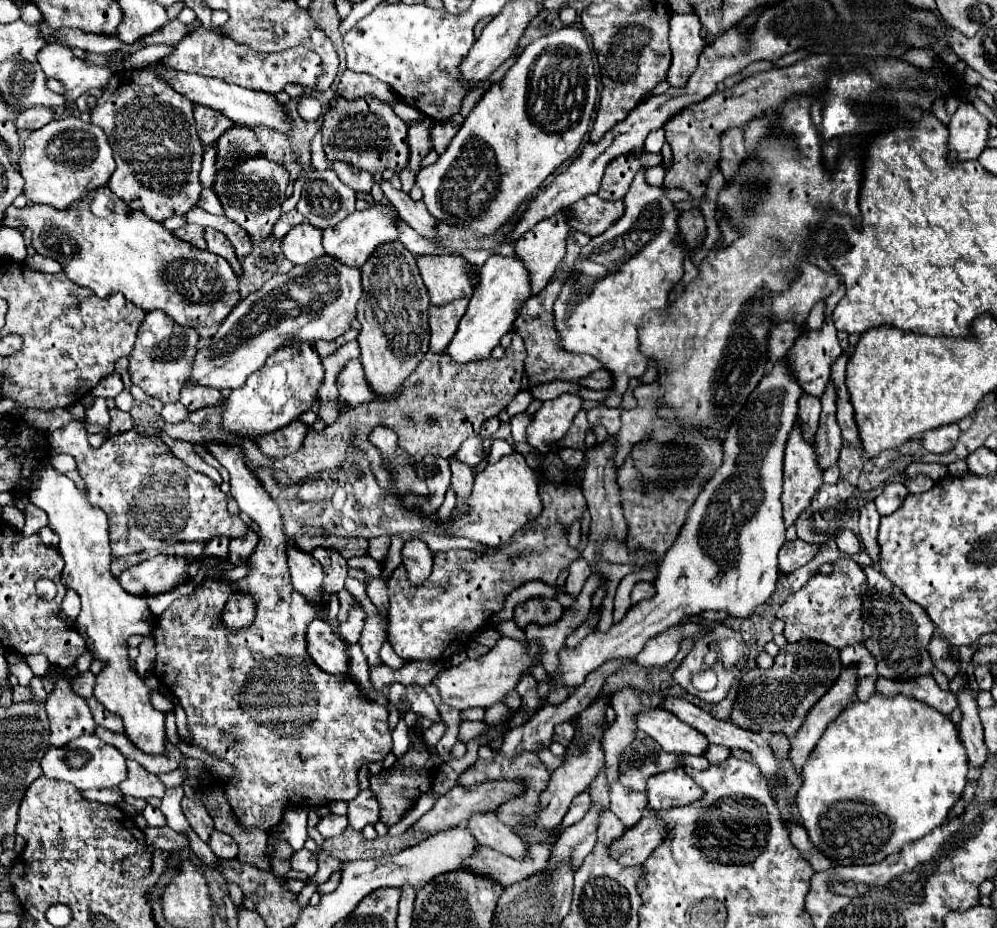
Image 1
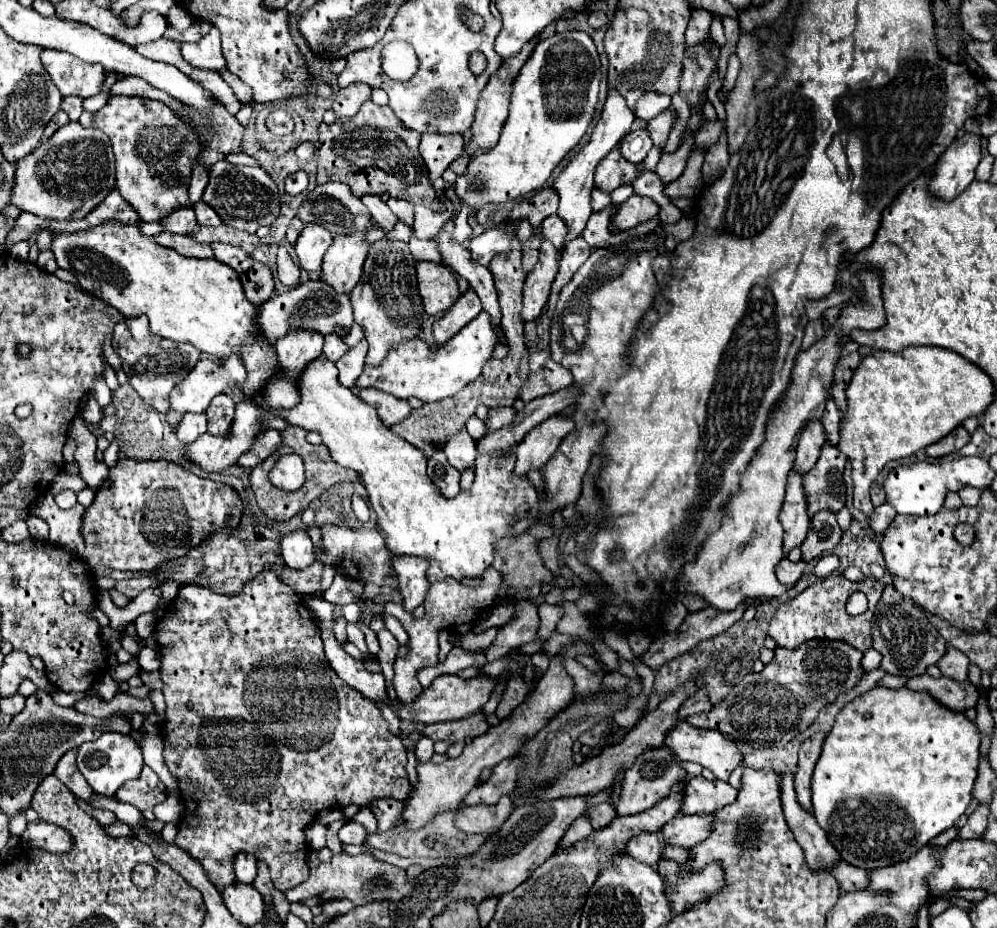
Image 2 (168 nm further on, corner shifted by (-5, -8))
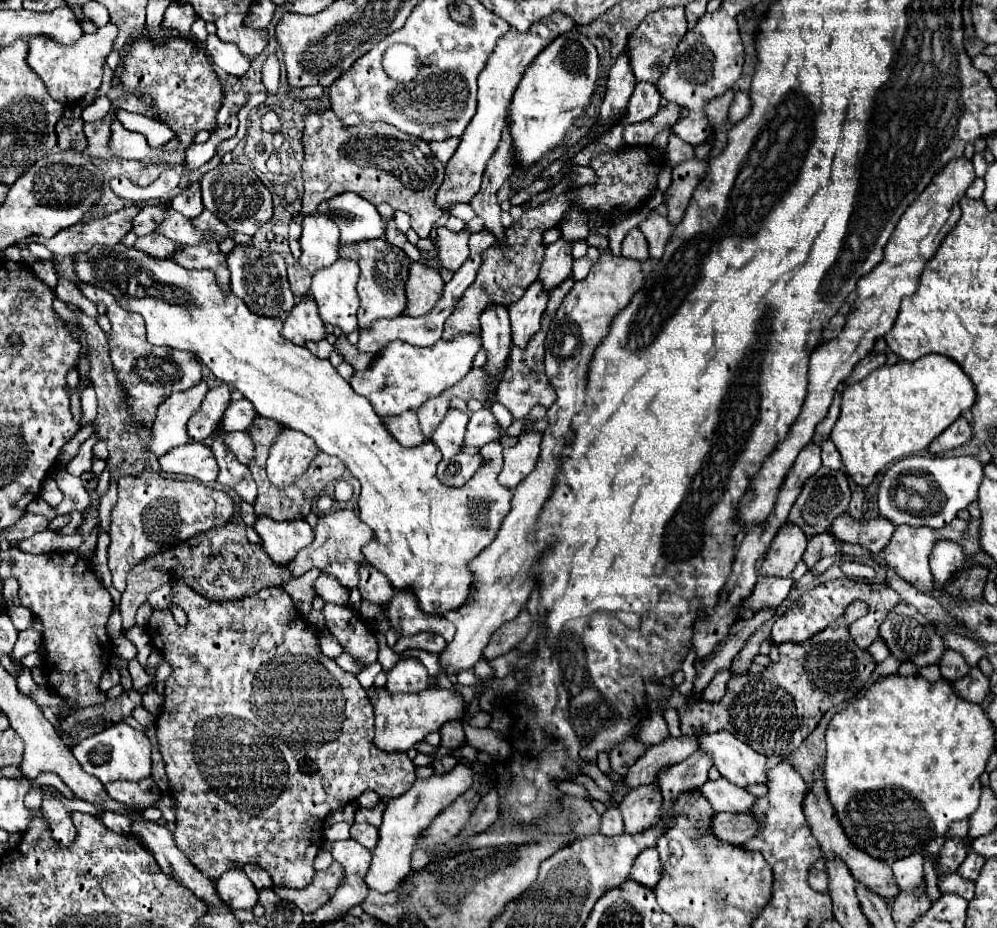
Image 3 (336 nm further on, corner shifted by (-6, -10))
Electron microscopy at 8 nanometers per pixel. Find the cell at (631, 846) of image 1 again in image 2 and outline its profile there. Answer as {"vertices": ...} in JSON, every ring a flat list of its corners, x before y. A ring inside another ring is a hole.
{"vertices":[[679,815,663,827,661,837,667,845,689,849,709,837,709,831,713,831,713,815]]}

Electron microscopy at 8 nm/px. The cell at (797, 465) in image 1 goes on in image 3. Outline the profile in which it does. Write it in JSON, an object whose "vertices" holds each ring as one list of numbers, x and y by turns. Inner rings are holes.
{"vertices":[[786,521,778,535,774,537,764,563,760,567,762,575,776,575,776,577,790,577,796,563,802,559,802,553,806,549,806,535,802,529,790,521]]}

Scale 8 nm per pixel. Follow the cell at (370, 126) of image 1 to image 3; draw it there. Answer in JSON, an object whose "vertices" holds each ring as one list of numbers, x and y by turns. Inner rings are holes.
{"vertices":[[330,109,324,117,308,115,304,123,304,215,312,213,314,205,326,197,352,191,372,205,386,201,394,209,406,211,412,217,412,229,420,237,430,235,432,225,444,213,436,205,436,191,444,179,444,163,432,155,426,141,410,137,394,125,378,121,364,121,354,127,346,127]]}

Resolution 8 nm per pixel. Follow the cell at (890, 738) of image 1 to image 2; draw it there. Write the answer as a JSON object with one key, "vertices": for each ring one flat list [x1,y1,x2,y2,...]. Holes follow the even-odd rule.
{"vertices":[[877,685,877,687,861,693,859,697,855,697,851,703,847,703,835,717,835,725,833,725,831,733,827,735,827,739,823,743,823,751,821,751,821,757,815,765,815,773,813,773,813,779,811,779,813,815,815,815,817,823,829,833,829,839,835,843,841,857,855,867,861,867,865,871,867,869,873,871,873,869,881,869,881,867,889,867,889,865,895,865,899,861,905,861,913,853,923,849,933,837,951,829,957,823,957,819,965,813,967,805,973,799,971,789,973,789,973,783,975,783,975,777,977,777,979,745,981,745,981,733,979,733,977,725,965,717,965,713,953,711,949,707,945,709,945,705,941,705,937,699,933,699,925,691,913,691,913,689,907,689,907,687,889,689,889,687]]}

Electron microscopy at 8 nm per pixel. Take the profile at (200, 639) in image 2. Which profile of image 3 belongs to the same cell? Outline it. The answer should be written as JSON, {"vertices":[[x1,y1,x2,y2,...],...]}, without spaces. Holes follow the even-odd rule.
{"vertices":[[178,575,174,579,176,583,172,583,172,601,174,605,184,609,188,623,178,625,170,611,154,611,148,623,148,635,152,639,152,645,162,653,164,661,172,667,170,677,164,681,164,707,160,711,160,719,156,721,156,739,160,753,170,753,168,781,176,807,176,843,182,853,212,881,218,881,218,877,222,877,222,873,230,869,240,869,246,863,256,863,270,873,276,887,302,889,310,885,314,877,312,861,322,849,322,825,326,815,348,803,354,803,364,791,376,791,386,799,404,795,416,781,416,765,404,751,388,753,374,745,374,711,366,697,366,691,352,673,346,673,334,663,334,659,322,655,314,627,296,611,290,595,286,595,282,587,262,589,260,593,244,597,242,601,210,601,184,585]]}

